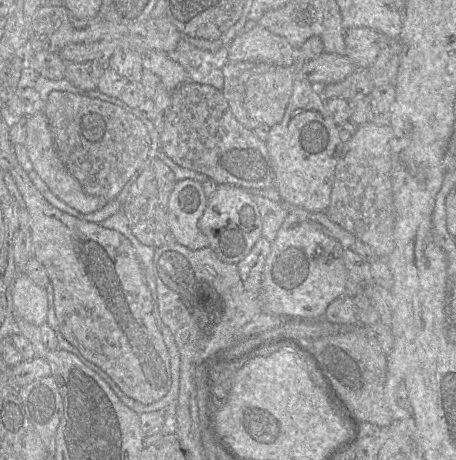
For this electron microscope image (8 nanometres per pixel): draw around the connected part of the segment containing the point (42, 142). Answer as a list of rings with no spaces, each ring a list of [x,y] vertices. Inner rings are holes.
[[[44,113],[25,118],[26,141],[24,147],[33,165],[34,171],[47,185],[51,193],[60,201],[75,211],[88,214],[101,209],[106,204],[106,200],[93,196],[85,192],[82,185],[76,181],[65,169],[56,149],[52,133],[48,126],[48,120]]]

